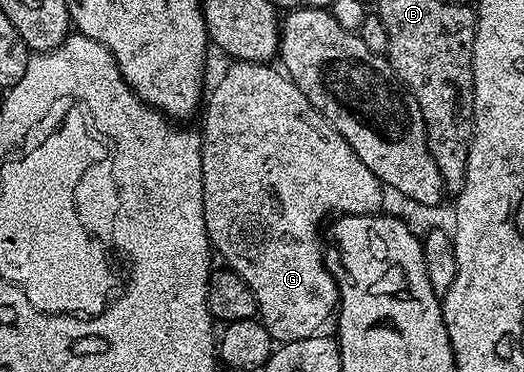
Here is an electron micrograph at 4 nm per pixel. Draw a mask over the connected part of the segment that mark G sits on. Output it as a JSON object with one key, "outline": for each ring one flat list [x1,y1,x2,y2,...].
{"outline":[[233,61,230,67,221,75,221,80,213,87,213,92,208,92,203,103,203,115,205,111,205,124,199,127,201,134,201,160,203,161,203,217,207,225,209,241,214,252,217,251,225,258,224,266,243,277,255,293,257,302,257,315,262,325,271,333,271,337,278,344,291,341,303,341,307,337,318,334,325,322,330,322,337,306,337,282,333,280,326,260,323,258,323,224,330,217,342,215,371,215,382,210,381,202,387,196,386,188,377,180,375,173,359,161,355,149,347,145,347,141,337,130,329,124,323,116,303,97,301,90,295,86,284,70,278,69,269,63,242,63]]}

